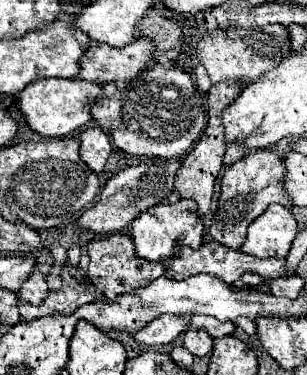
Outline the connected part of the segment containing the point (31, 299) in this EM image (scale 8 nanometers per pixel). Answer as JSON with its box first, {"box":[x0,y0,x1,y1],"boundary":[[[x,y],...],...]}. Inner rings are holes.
{"box":[18,270,48,306],"boundary":[[[36,270],[36,274],[30,274],[28,282],[24,282],[24,286],[18,292],[20,300],[40,306],[44,302],[44,298],[48,296],[48,288],[46,288],[46,278],[40,270]]]}

